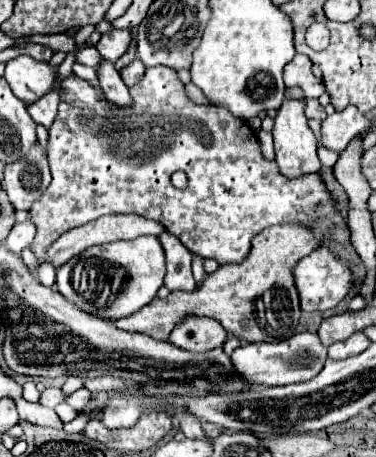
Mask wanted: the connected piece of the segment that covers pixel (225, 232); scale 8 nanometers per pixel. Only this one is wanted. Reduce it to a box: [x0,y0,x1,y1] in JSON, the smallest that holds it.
[29,68,349,264]

